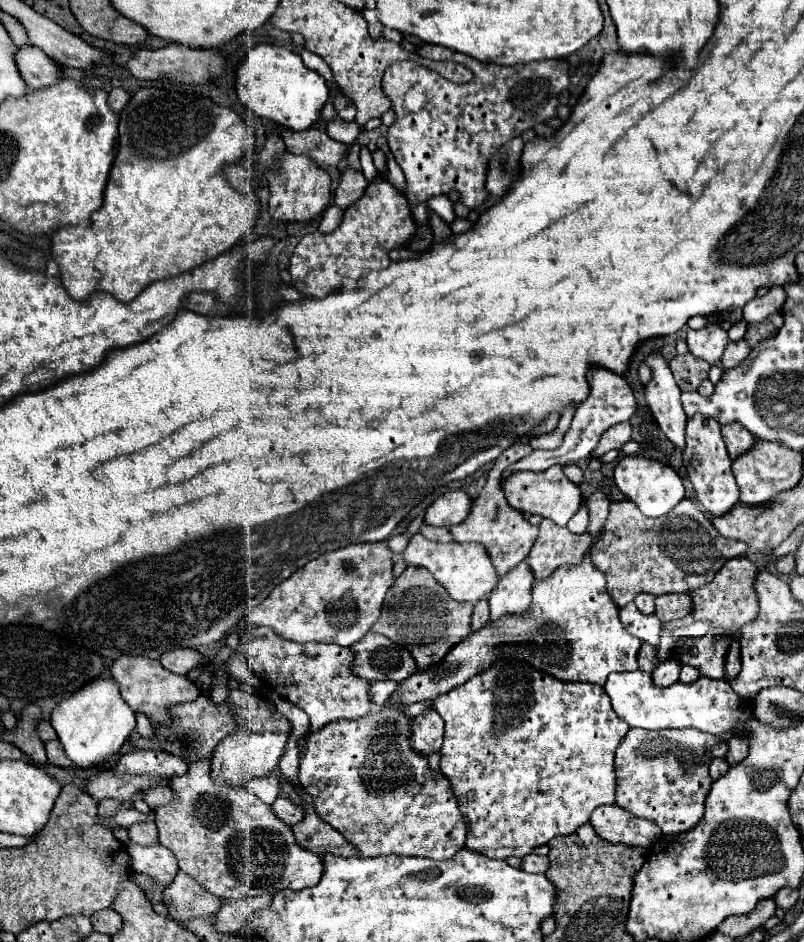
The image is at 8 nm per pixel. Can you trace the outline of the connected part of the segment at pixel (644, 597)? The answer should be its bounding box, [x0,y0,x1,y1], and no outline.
[634,594,654,614]

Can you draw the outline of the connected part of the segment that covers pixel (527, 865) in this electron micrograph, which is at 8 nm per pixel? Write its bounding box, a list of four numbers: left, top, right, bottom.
[522,854,548,874]

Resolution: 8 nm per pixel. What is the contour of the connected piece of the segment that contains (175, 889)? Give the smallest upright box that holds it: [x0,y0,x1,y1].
[164,872,222,920]

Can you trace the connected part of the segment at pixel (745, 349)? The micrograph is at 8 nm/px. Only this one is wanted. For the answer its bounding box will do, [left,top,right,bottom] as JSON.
[722,340,750,370]

